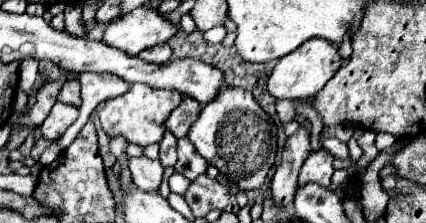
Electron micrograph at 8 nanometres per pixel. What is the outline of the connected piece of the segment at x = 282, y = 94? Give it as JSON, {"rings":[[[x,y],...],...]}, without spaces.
{"rings":[[[308,40],[308,44],[302,44],[296,52],[278,60],[278,64],[274,66],[268,78],[268,92],[276,100],[302,100],[302,98],[314,96],[336,74],[340,64],[342,60],[338,56],[338,48],[332,48],[332,44],[326,44],[326,40]]]}

